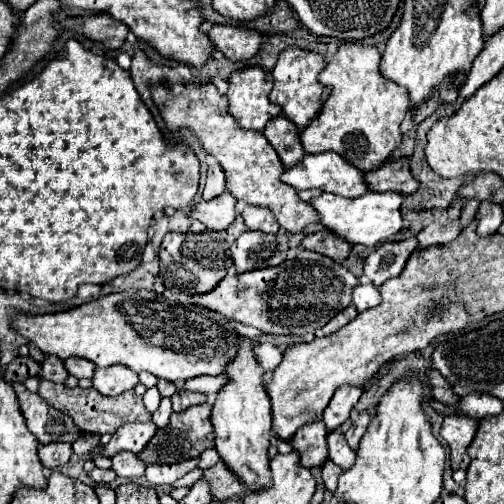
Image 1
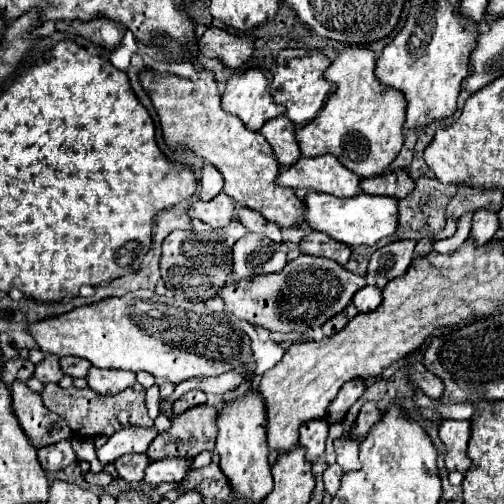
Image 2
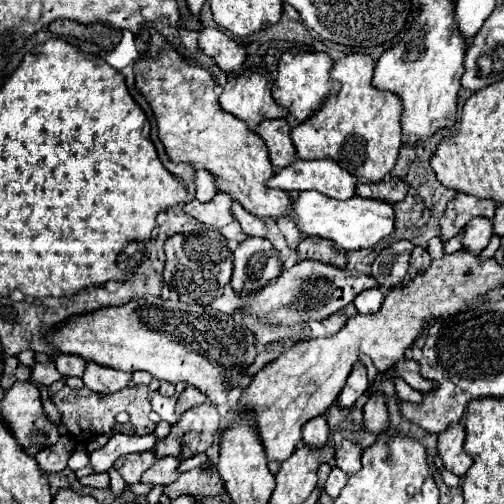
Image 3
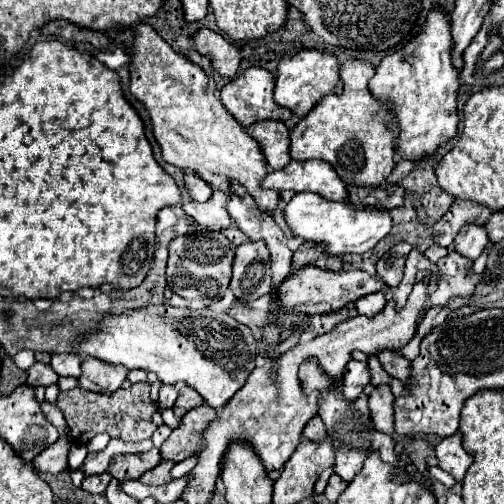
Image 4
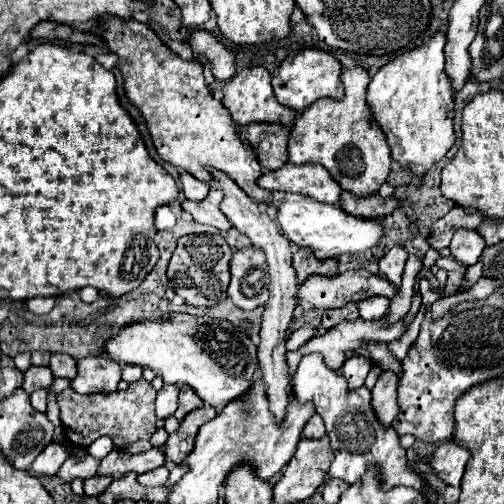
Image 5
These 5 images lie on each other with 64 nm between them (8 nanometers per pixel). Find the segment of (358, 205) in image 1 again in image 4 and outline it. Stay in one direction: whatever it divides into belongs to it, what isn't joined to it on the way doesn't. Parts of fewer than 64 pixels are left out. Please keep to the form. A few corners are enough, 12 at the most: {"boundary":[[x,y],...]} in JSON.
{"boundary":[[310,192],[282,212],[294,236],[330,256],[372,250],[388,212]]}

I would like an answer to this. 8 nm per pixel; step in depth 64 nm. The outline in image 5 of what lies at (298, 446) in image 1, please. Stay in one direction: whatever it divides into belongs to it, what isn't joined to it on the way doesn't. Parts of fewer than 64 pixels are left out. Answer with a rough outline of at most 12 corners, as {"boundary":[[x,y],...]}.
{"boundary":[[318,414],[306,422],[302,436],[320,438],[326,434]]}

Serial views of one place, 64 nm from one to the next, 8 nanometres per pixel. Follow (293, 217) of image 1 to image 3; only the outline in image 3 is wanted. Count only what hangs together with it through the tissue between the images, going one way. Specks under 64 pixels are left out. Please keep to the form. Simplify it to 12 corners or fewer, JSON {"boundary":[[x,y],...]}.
{"boundary":[[154,30],[134,64],[172,162],[256,216],[288,214],[264,140]]}

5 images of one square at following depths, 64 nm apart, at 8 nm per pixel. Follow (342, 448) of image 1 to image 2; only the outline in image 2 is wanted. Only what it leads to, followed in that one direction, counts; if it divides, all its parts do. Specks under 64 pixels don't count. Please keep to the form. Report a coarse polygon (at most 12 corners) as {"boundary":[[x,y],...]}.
{"boundary":[[350,432],[334,441],[338,464],[344,472],[358,470],[360,440]]}

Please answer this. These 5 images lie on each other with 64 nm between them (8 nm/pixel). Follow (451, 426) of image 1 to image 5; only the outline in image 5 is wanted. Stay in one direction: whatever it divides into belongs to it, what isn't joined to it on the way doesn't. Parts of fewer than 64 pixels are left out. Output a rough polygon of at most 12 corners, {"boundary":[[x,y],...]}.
{"boundary":[[454,442],[434,450],[430,468],[460,486],[470,452]]}

